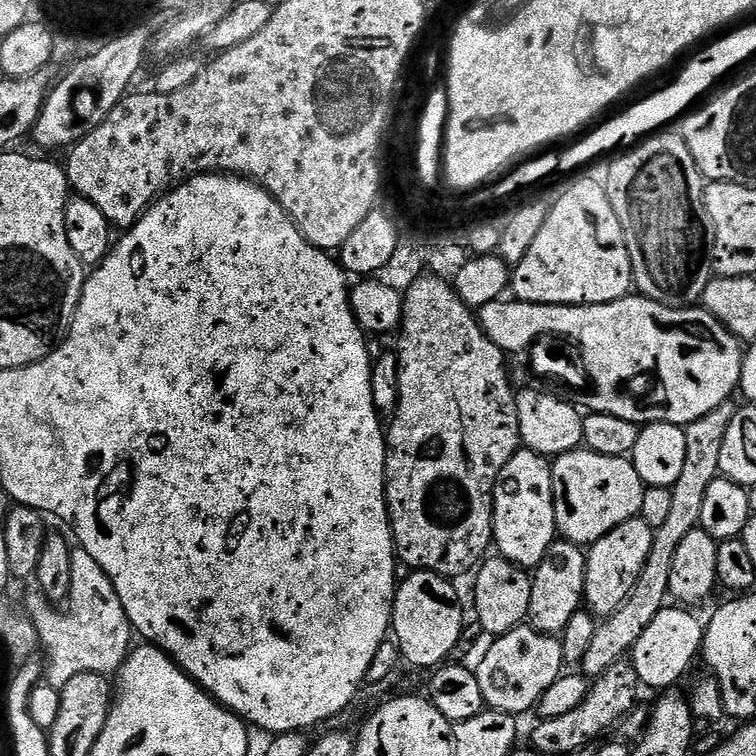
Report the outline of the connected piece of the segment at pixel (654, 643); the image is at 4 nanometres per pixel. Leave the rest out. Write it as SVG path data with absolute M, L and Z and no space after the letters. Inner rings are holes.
M665 606L646 627L630 651L630 662L638 674L641 685L648 688L672 690L688 672L688 667L701 655L704 647L705 625L692 612L684 608Z

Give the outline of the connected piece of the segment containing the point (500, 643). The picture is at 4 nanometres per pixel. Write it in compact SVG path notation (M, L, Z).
M521 626L495 637L487 657L483 659L482 666L478 667L475 674L478 678L479 689L482 690L482 698L489 709L519 717L520 712L528 712L531 708L533 711L539 705L542 694L546 694L546 690L554 686L554 682L560 679L565 668L562 646L555 635L539 632L531 626Z

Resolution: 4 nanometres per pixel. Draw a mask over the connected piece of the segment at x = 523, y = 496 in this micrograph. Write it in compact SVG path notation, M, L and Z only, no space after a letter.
M521 447L502 466L502 474L492 491L492 538L495 551L519 568L535 570L542 558L546 558L546 550L558 539L549 457Z

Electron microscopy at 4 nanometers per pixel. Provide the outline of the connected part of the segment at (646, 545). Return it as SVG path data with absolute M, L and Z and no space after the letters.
M642 519L627 520L587 549L584 604L593 616L612 616L626 602L627 596L638 582L639 575L642 574L642 566L646 566L653 531L654 529Z

